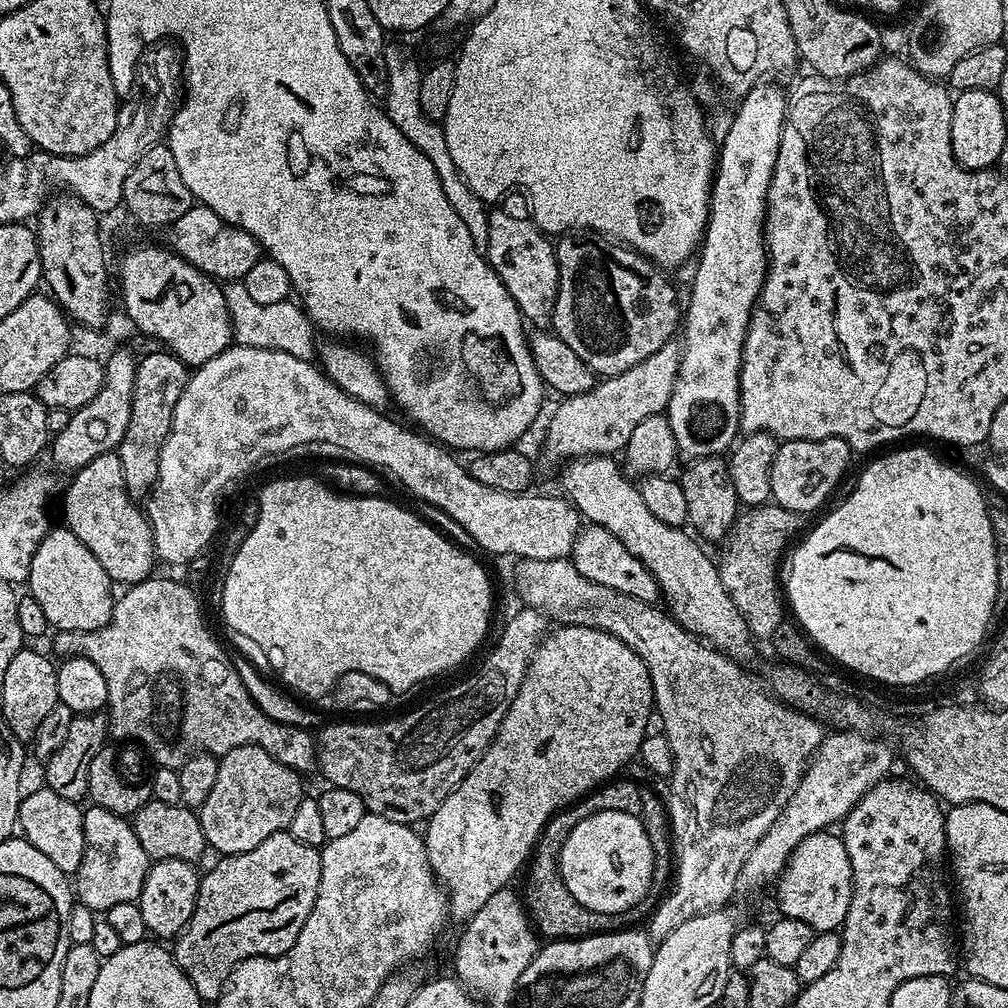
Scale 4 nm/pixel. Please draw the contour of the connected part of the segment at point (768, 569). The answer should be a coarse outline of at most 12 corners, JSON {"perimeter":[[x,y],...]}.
{"perimeter":[[778,503],[737,515],[722,586],[757,641],[786,618],[780,559],[805,517]]}

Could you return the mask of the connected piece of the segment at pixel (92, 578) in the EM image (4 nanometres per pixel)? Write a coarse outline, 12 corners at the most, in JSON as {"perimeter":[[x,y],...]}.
{"perimeter":[[68,527],[30,562],[27,591],[61,632],[112,620],[114,582]]}

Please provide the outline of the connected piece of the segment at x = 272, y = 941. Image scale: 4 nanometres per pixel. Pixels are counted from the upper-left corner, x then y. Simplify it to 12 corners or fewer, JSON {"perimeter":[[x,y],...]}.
{"perimeter":[[275,832],[200,878],[176,964],[215,1002],[294,946],[320,848]]}

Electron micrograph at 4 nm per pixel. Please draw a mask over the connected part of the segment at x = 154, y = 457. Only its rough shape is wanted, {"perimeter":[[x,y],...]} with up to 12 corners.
{"perimeter":[[141,355],[118,455],[133,498],[158,483],[189,365]]}

